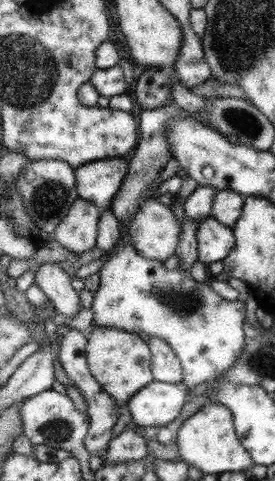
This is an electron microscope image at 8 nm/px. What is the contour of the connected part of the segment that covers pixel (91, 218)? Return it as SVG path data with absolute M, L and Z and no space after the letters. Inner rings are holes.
M77 198L66 213L66 217L58 223L51 239L79 256L94 247L100 212L94 203Z

